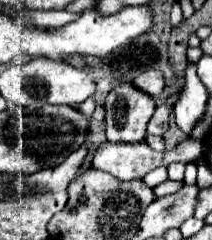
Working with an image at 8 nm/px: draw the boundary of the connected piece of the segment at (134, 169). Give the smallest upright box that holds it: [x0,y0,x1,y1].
[92,141,156,181]

